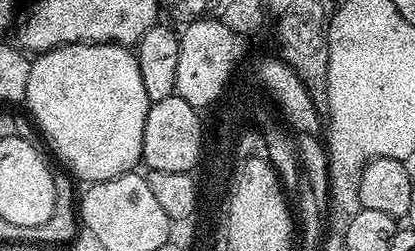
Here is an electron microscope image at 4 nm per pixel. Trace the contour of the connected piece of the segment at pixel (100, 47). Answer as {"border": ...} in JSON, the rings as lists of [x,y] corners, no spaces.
{"border":[[[105,41],[62,45],[50,49],[47,53],[38,54],[31,62],[25,105],[31,108],[31,113],[35,116],[40,131],[47,136],[52,151],[68,165],[66,168],[76,178],[79,176],[83,180],[83,183],[108,181],[120,177],[122,173],[132,172],[140,164],[145,119],[151,103],[141,83],[138,56],[126,45]]]}

